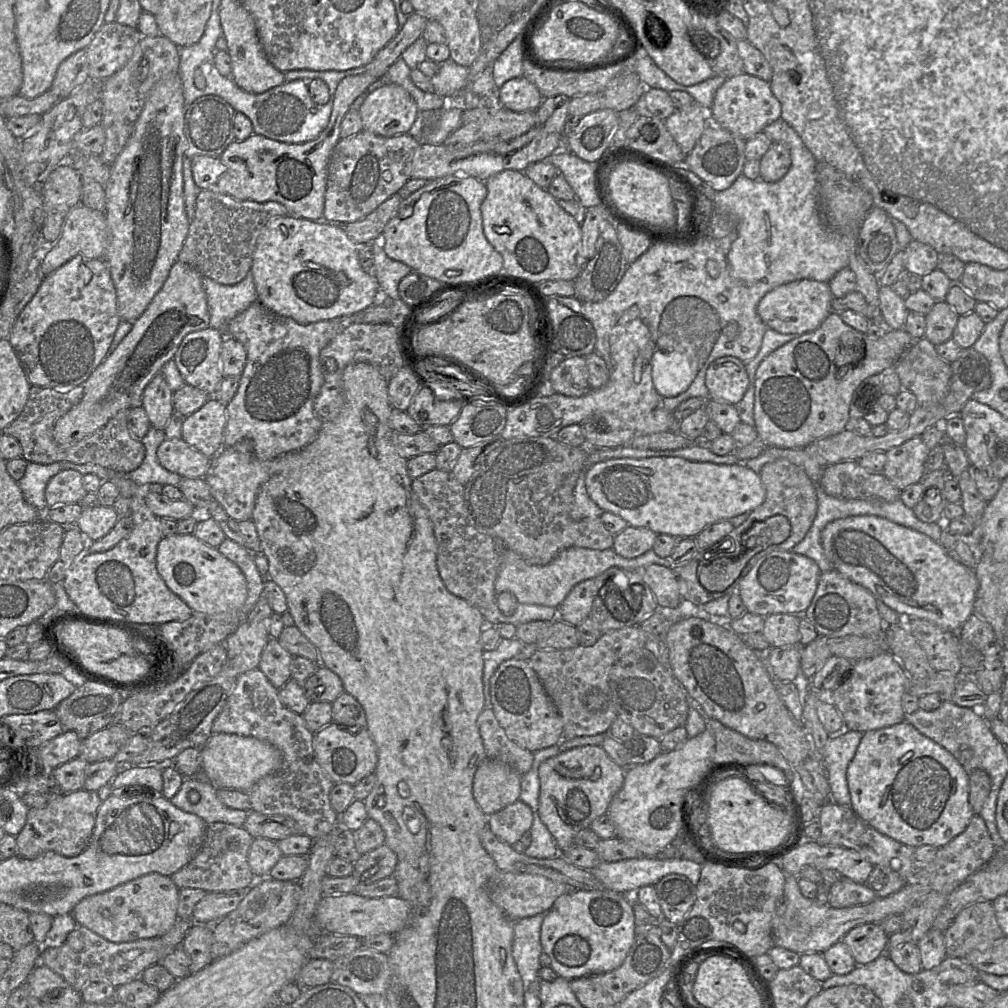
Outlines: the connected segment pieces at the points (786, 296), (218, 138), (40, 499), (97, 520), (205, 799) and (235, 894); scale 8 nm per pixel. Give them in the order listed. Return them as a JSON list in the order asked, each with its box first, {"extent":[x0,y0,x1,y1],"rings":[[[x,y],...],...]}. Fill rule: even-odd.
[{"extent":[757,279,834,335],"rings":[[[801,279],[782,284],[767,292],[757,305],[757,314],[770,329],[783,334],[802,335],[817,329],[831,310],[834,299],[829,284]]]},{"extent":[184,95,236,159],"rings":[[[206,95],[196,99],[186,107],[184,134],[186,138],[185,157],[192,159],[197,155],[219,158],[228,145],[235,140],[234,117],[236,111],[224,99]]]},{"extent":[18,462,61,514],"rings":[[[27,462],[24,476],[18,481],[25,500],[45,514],[47,503],[45,489],[49,480],[61,471],[61,464],[39,464]]]},{"extent":[75,505,119,541],"rings":[[[100,505],[83,509],[75,527],[88,541],[97,541],[110,532],[119,518],[112,507]]]},{"extent":[170,777,248,827],"rings":[[[185,777],[179,791],[170,801],[178,809],[197,815],[207,825],[222,822],[243,827],[248,816],[248,811],[226,806],[218,798],[216,789],[210,782],[201,782],[194,777]],[[191,790],[196,790],[200,794],[200,800],[196,804],[192,804],[188,799]]]},{"extent":[191,886,253,925],"rings":[[[248,886],[224,892],[207,892],[194,907],[191,917],[192,923],[213,925],[234,911],[253,887]]]}]

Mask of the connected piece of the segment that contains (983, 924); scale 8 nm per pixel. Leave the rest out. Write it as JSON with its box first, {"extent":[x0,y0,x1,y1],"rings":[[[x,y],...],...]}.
{"extent":[944,901,1004,959],"rings":[[[978,901],[963,908],[944,932],[946,956],[964,959],[972,950],[985,950],[1004,937],[993,902]]]}

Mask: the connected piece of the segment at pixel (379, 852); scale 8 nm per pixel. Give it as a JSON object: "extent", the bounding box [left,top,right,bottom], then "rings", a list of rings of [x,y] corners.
{"extent":[352,844,397,883],"rings":[[[383,844],[364,855],[354,862],[352,875],[361,883],[373,883],[380,879],[391,876],[397,866],[396,853]]]}

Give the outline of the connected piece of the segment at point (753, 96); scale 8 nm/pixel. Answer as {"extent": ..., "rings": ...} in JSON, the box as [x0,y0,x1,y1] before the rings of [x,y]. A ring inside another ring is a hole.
{"extent":[709,73,781,140],"rings":[[[743,73],[727,79],[716,91],[709,115],[722,128],[741,139],[748,140],[781,118],[781,104],[773,95],[768,82]]]}

